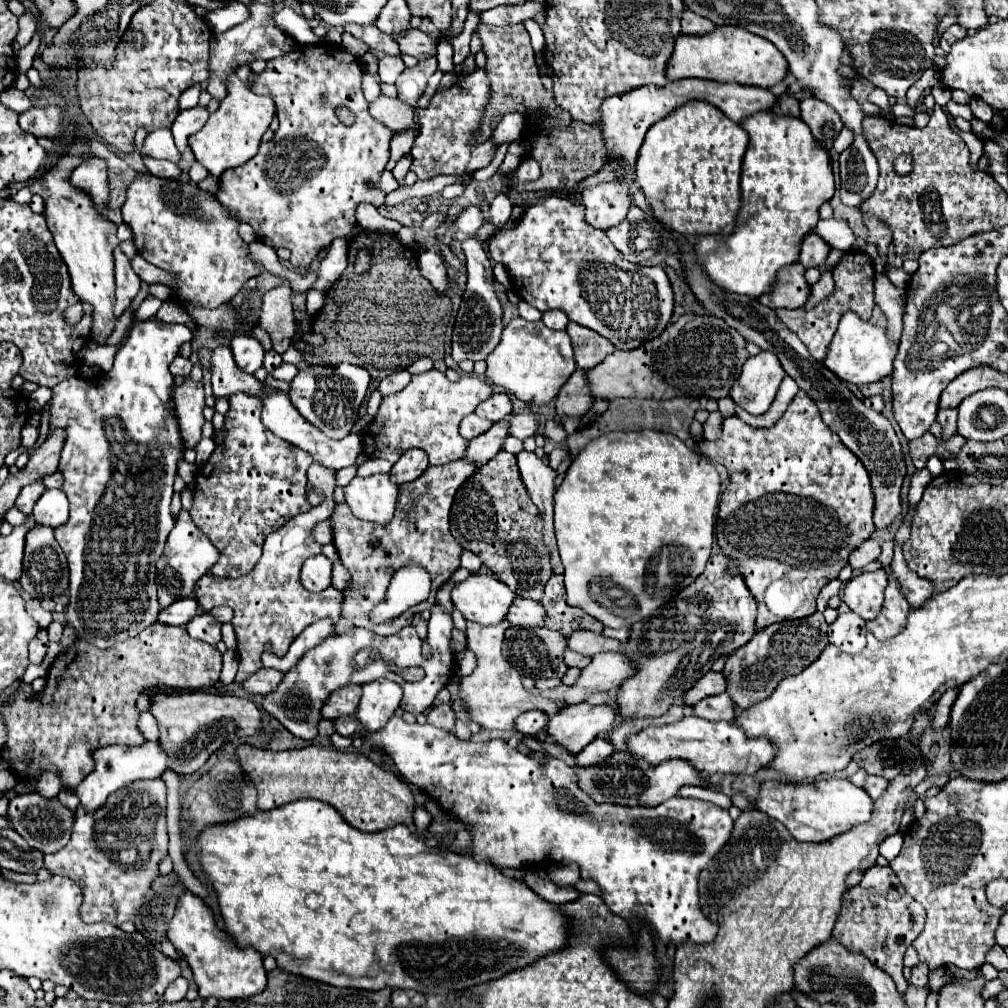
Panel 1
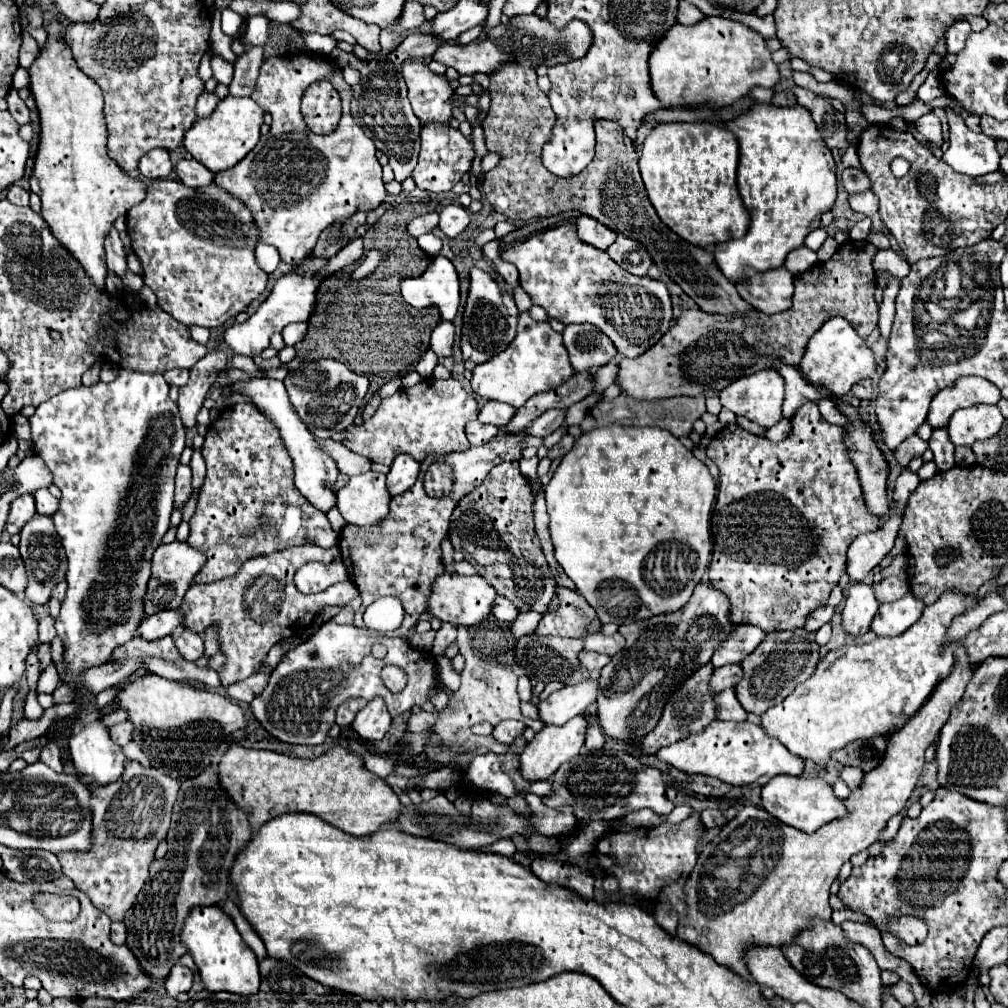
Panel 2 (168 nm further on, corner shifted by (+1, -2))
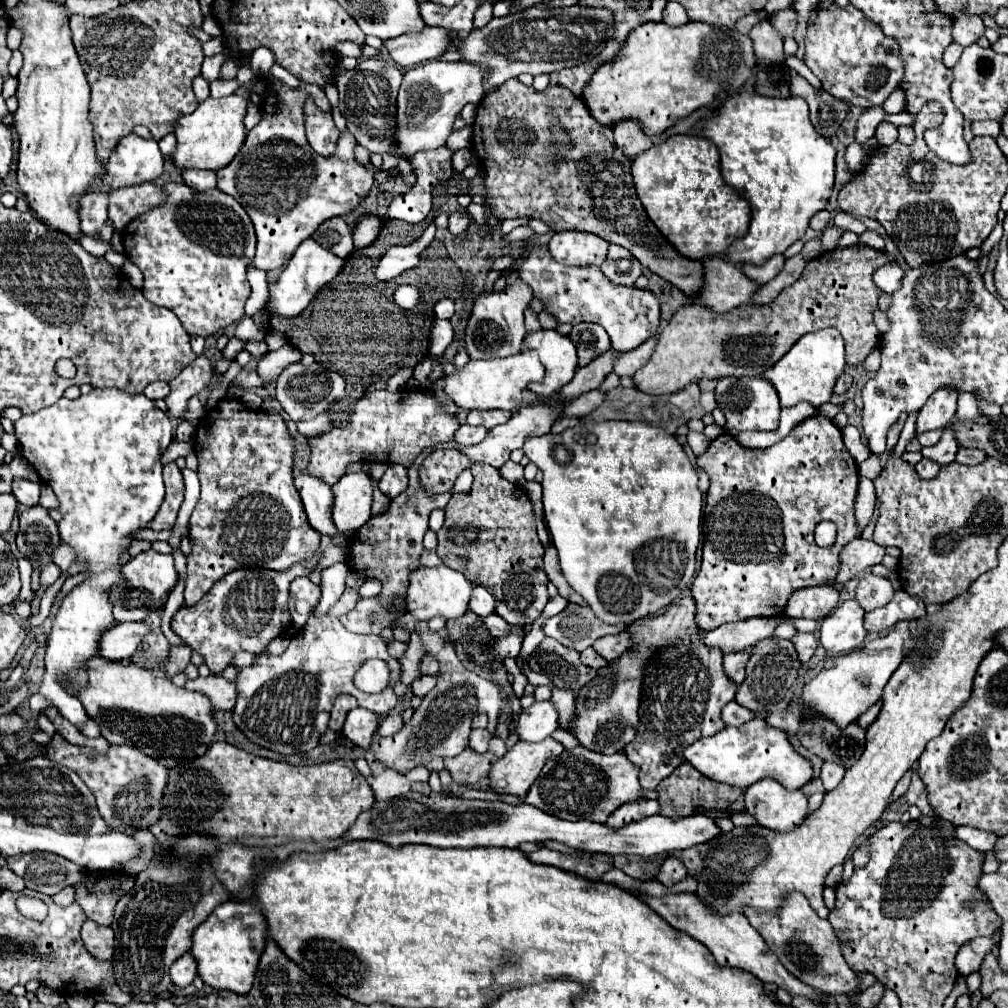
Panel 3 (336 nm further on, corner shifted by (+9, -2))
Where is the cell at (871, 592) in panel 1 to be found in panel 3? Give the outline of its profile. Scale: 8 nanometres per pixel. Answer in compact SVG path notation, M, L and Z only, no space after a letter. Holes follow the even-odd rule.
M855 598L841 602L821 624L821 646L831 654L845 654L861 646L867 636L863 614L865 610Z

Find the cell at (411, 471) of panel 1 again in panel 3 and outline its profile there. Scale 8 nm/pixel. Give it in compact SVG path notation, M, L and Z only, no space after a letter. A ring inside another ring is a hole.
M389 464L387 472L383 474L383 478L379 480L379 490L389 496L395 498L397 494L401 494L407 488L407 468L399 466L399 464Z

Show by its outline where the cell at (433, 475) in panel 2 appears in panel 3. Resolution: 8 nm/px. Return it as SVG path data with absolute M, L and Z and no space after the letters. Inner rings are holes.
M435 450L423 460L419 478L425 494L435 496L449 492L461 470L466 468L473 470L473 488L467 494L455 494L447 504L445 524L437 532L437 554L445 566L485 586L497 602L495 614L503 616L505 622L529 626L549 602L549 580L543 572L543 546L537 538L533 504L521 486L505 480L497 468L472 462L459 450Z

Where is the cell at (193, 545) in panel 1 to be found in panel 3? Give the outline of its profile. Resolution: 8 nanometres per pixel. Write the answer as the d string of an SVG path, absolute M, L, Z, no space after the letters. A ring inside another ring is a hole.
M147 550L137 554L127 562L123 568L123 574L127 574L127 582L123 586L115 586L115 594L111 594L113 602L113 614L117 622L133 622L133 620L145 620L149 614L157 614L163 610L169 592L175 588L179 580L179 572L175 570L175 562L171 554L159 554L155 550Z

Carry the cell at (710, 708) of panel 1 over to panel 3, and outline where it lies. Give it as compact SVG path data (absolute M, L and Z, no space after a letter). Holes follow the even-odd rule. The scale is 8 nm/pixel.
M727 702L725 706L723 706L723 722L725 722L725 726L741 726L743 722L747 722L747 720L751 720L753 716L755 716L755 712L751 712L751 710L747 710L747 708L743 708L743 706L739 706L737 702Z

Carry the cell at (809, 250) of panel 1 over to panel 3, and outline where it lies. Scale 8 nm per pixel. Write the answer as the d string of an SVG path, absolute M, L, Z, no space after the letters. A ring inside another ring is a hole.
M777 254L775 258L769 258L767 264L763 264L763 266L741 266L741 270L743 270L751 280L767 284L769 280L773 280L773 278L783 270L783 264L785 264L785 256L783 256L783 254Z

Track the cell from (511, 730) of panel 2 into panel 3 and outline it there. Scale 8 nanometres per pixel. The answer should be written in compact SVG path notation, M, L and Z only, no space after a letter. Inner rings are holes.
M477 728L469 736L469 748L473 748L475 752L487 752L491 738L493 736L491 736L491 732L487 728Z

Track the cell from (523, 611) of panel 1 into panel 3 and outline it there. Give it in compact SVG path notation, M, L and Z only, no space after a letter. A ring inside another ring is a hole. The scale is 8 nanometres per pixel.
M475 586L473 596L471 596L471 606L469 610L473 610L479 616L489 616L495 612L495 598L491 592L487 592L483 586Z

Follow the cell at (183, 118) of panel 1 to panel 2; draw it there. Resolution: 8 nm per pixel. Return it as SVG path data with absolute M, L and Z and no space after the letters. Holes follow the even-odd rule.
M203 92L199 96L199 100L197 100L197 118L209 116L215 110L217 102L219 102L219 98L217 98L215 92Z

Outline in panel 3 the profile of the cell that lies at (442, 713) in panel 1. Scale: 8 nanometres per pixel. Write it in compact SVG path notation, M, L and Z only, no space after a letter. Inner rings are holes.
M393 712L393 714L389 714L387 718L381 720L381 724L379 724L379 734L381 734L381 736L393 736L393 734L397 734L401 728L403 728L403 716Z

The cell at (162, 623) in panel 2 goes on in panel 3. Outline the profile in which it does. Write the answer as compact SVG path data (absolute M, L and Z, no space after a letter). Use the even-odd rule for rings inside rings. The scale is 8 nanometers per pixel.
M123 622L115 624L107 634L103 634L103 658L107 660L125 660L131 658L143 638L151 632L151 626L141 622Z

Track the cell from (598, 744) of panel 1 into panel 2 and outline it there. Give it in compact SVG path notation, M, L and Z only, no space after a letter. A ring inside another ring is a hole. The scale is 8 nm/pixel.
M591 720L589 722L589 728L587 728L585 748L587 750L599 750L599 748L603 748L603 744L605 744L605 736L603 736L601 728L599 728L599 724L595 720Z

